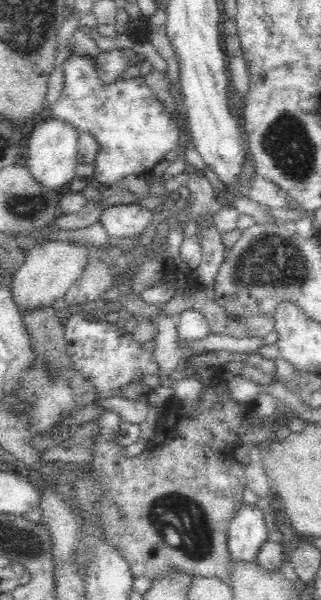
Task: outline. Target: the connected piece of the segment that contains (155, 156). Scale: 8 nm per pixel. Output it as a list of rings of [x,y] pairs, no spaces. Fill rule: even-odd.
[[[71,54],[63,63],[64,87],[61,96],[49,109],[48,116],[73,125],[78,132],[91,132],[99,143],[99,153],[93,163],[93,175],[89,179],[94,185],[111,187],[117,181],[129,175],[145,176],[151,174],[158,162],[164,161],[166,155],[182,144],[182,127],[180,122],[167,113],[164,105],[139,76],[125,80],[119,78],[110,84],[101,84],[98,68],[89,59]]]

